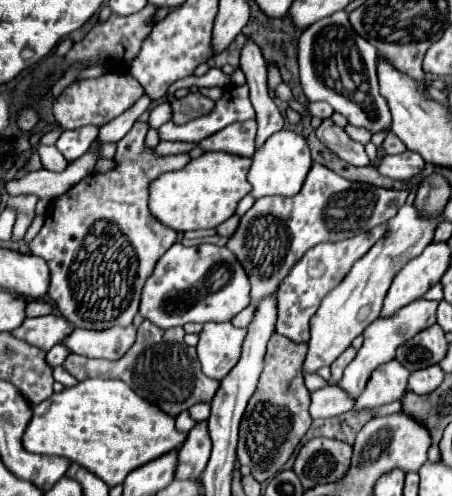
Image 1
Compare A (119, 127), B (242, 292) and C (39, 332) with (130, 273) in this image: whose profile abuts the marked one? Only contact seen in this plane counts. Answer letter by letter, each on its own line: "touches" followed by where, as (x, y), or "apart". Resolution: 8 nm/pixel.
A: touches (126, 132)
B: touches (151, 275)
C: touches (67, 320)

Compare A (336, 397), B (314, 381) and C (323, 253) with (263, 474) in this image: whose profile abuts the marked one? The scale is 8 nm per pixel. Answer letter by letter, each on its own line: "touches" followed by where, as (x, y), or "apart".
A: touches (308, 407)
B: touches (305, 383)
C: touches (289, 339)

